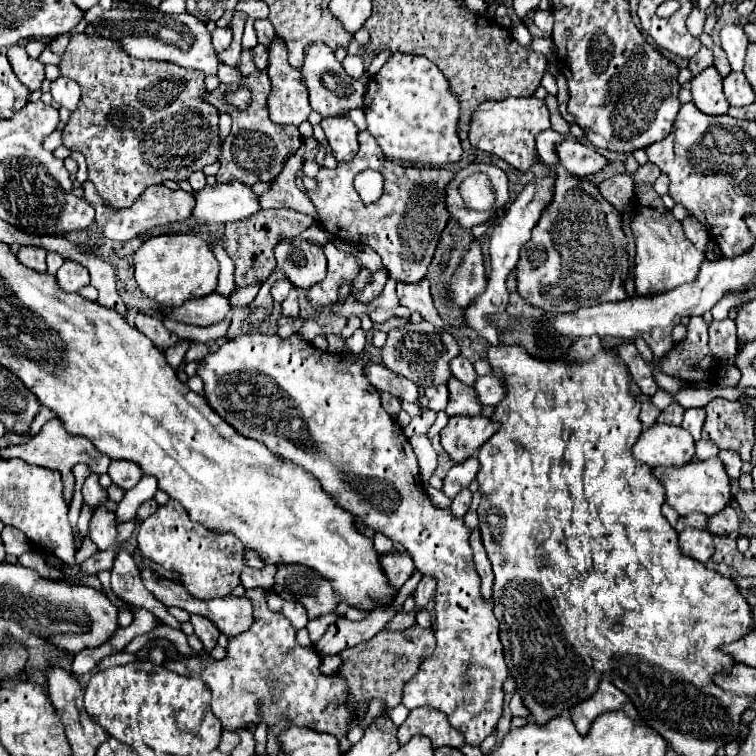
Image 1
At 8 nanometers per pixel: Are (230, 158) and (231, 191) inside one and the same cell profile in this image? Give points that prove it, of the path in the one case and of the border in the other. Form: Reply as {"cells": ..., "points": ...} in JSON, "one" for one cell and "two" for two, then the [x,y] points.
{"cells":"two","points":[[218,183],[226,183],[232,180],[239,180],[241,183],[247,184],[248,186],[252,187]]}

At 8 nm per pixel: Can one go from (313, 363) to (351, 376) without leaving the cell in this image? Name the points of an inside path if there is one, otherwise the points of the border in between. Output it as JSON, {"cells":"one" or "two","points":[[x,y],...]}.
{"cells":"one","points":[[331,384]]}

